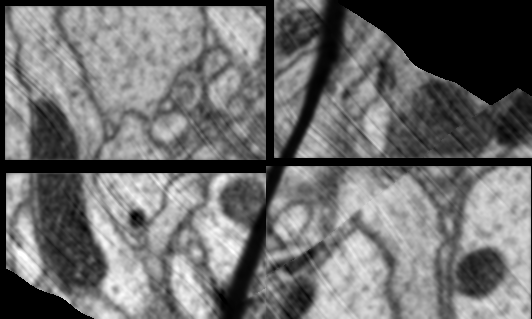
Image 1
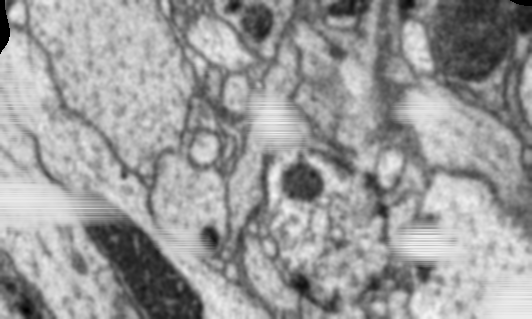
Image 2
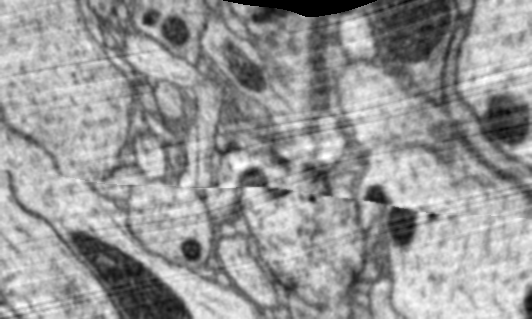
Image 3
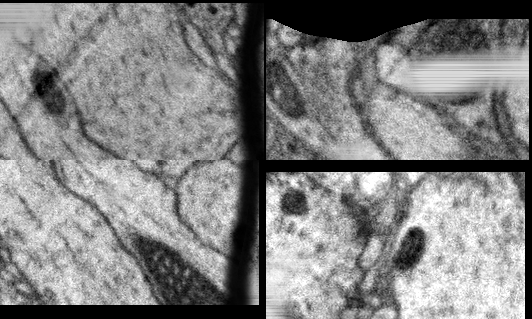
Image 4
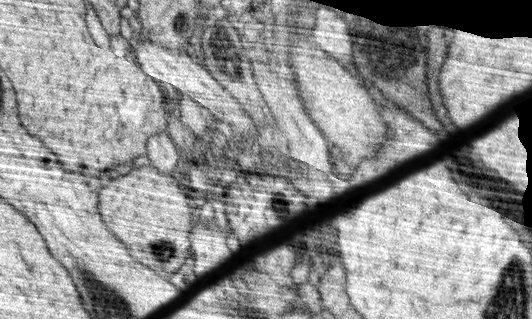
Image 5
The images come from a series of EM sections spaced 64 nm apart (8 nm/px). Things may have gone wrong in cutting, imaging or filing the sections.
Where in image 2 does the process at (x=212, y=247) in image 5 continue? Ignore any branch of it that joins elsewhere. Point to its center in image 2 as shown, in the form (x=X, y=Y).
(x=266, y=280)

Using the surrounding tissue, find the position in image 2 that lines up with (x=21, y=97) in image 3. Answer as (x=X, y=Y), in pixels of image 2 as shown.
(x=84, y=83)

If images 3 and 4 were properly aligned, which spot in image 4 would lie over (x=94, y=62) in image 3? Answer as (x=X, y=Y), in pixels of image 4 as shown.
(x=192, y=76)

